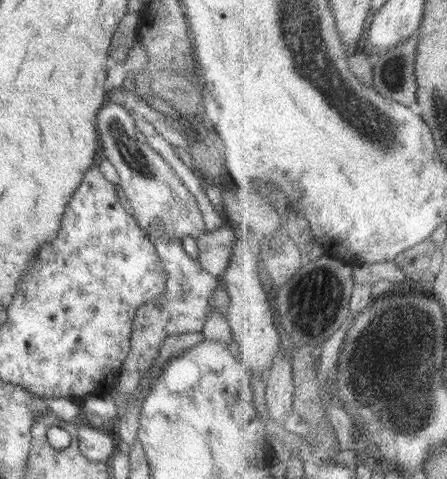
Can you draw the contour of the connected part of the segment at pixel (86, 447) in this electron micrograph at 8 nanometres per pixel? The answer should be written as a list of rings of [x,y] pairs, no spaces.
[[[90,424],[78,428],[77,438],[80,452],[92,462],[106,462],[116,450],[115,434],[104,434],[101,428],[94,428]]]

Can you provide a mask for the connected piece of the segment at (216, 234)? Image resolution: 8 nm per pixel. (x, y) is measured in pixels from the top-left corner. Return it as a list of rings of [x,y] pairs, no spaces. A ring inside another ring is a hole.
[[[226,223],[219,229],[201,234],[197,240],[199,266],[219,278],[228,266],[231,250],[237,244],[238,230]]]

